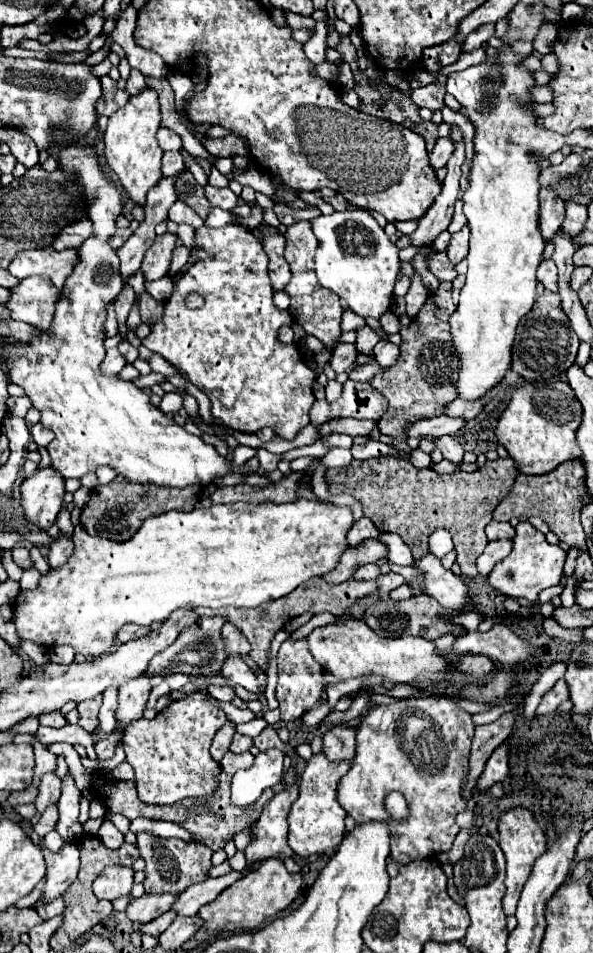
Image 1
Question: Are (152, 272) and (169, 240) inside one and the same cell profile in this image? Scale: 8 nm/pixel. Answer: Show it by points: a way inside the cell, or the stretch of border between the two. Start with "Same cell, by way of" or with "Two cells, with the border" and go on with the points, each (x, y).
Same cell, by way of (154, 270)

